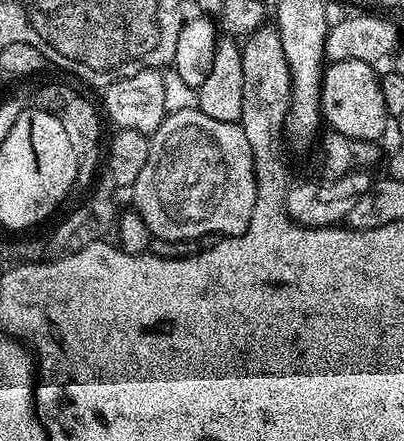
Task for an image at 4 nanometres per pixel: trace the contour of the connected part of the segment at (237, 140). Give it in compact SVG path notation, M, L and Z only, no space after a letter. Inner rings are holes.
M202 110L174 111L167 114L157 130L150 134L150 155L146 155L146 167L142 167L138 179L130 187L134 211L150 227L153 237L168 240L184 240L197 242L200 235L209 234L210 231L221 232L225 237L236 237L248 229L250 215L254 215L254 199L256 198L256 159L252 155L252 148L246 139L239 123L222 123L218 119L210 119Z

